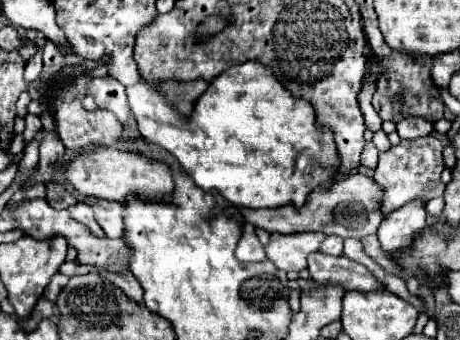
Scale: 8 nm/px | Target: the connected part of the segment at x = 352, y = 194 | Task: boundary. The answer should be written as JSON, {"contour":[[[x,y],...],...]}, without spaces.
{"contour":[[[350,175],[332,185],[328,191],[312,191],[306,205],[302,209],[294,209],[292,205],[278,207],[278,209],[240,209],[244,223],[252,223],[254,227],[262,227],[270,233],[302,233],[302,231],[320,231],[324,235],[338,235],[338,237],[356,237],[362,239],[370,233],[376,233],[382,217],[382,189],[374,185],[374,179],[368,175]]]}

